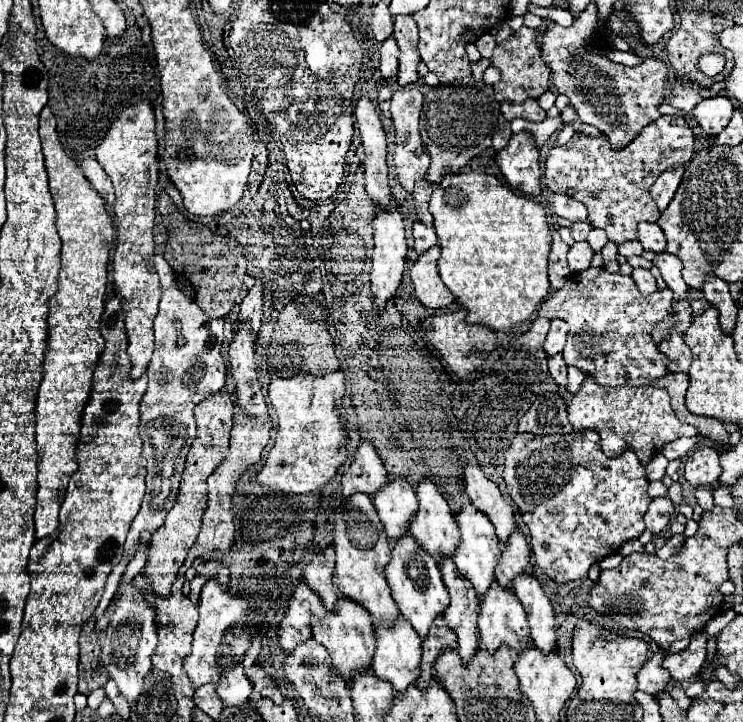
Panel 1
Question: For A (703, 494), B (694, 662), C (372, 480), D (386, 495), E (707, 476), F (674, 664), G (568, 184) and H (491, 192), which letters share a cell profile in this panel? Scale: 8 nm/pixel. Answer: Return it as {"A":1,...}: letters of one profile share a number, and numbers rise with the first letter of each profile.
{"A":1,"B":2,"C":3,"D":4,"E":5,"F":2,"G":6,"H":7}

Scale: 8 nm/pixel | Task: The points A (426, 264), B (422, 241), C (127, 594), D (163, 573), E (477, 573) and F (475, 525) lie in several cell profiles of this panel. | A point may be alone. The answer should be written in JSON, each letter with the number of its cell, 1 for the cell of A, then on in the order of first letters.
{"A":1,"B":2,"C":3,"D":4,"E":5,"F":5}

